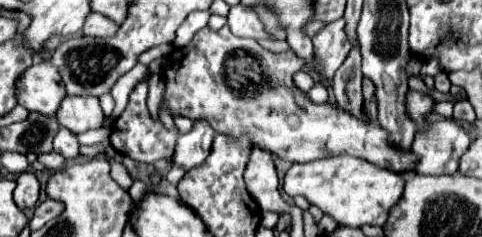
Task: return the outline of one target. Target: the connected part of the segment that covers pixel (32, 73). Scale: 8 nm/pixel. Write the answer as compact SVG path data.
M40 61L34 63L16 83L16 97L28 111L52 115L66 97L66 89L56 67L50 61Z

